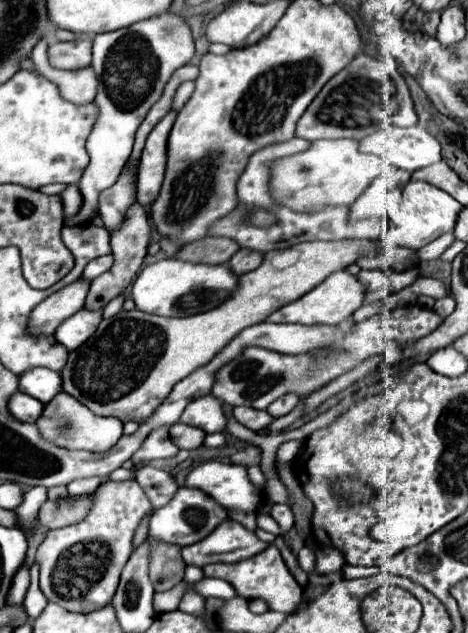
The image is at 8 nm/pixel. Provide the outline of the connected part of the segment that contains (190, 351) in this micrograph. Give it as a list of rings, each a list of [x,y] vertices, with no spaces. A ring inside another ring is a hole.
[[[374,241],[298,243],[266,253],[262,265],[240,275],[234,293],[216,309],[184,319],[156,317],[138,309],[120,311],[104,319],[96,333],[68,355],[68,363],[60,371],[62,389],[96,415],[118,417],[122,423],[146,421],[148,413],[168,397],[180,379],[208,365],[242,329],[266,321],[270,313],[300,299],[330,273],[344,269],[376,249],[378,243]]]

